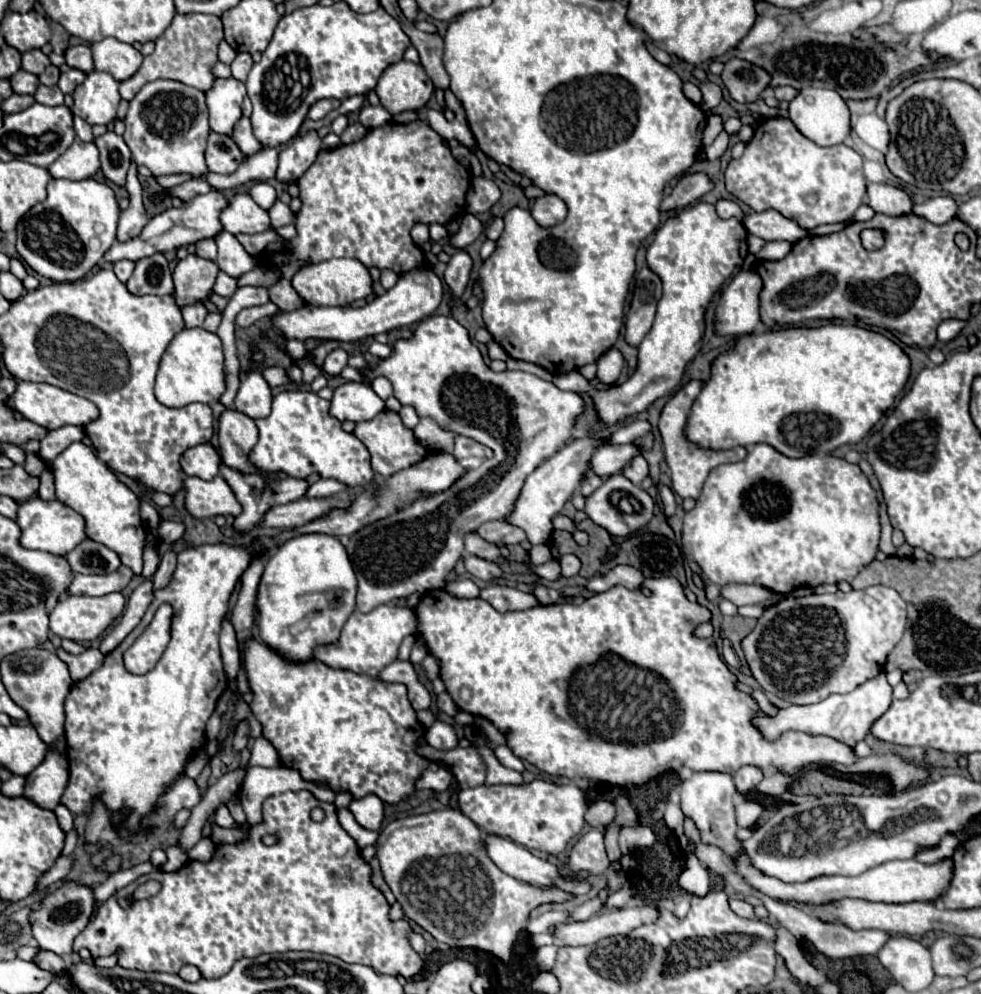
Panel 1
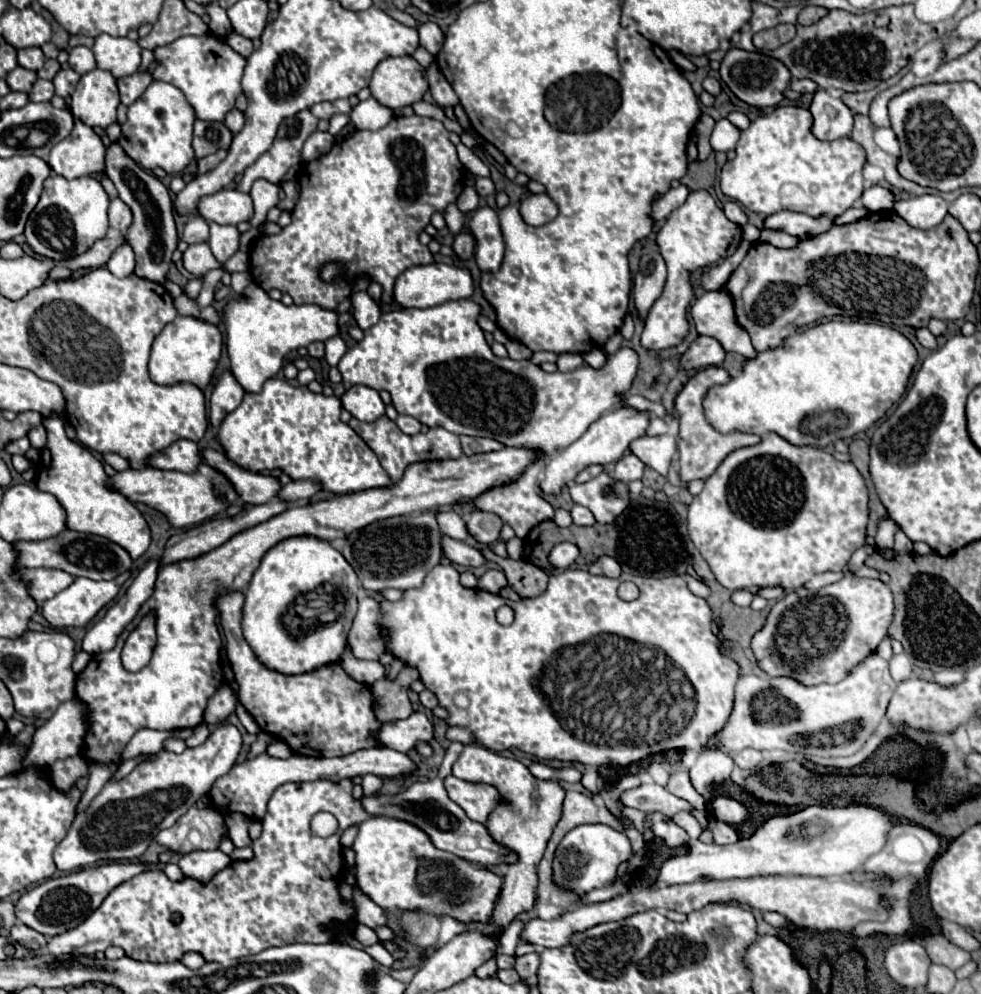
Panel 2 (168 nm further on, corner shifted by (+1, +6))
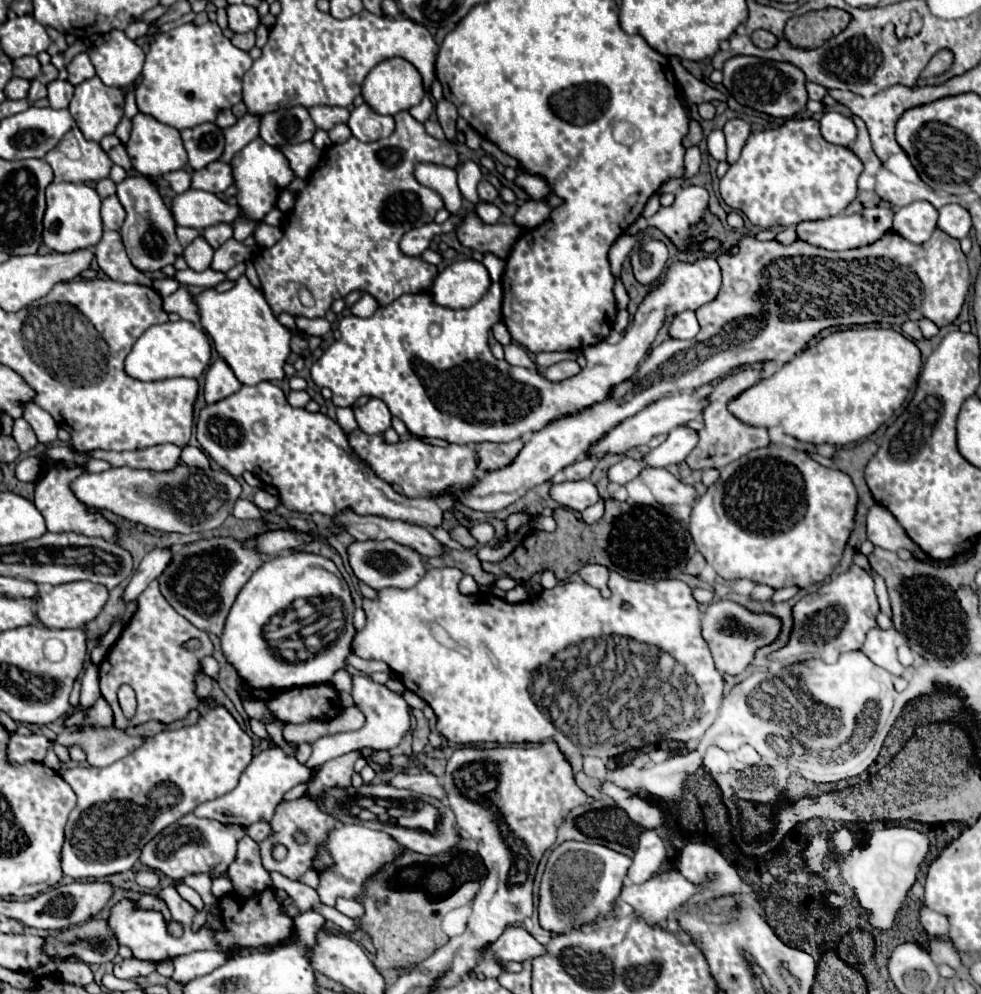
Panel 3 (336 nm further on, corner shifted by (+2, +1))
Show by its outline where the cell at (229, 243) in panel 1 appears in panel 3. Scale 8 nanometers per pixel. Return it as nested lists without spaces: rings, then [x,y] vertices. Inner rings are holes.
[[[230,224],[208,226],[208,228],[204,228],[202,236],[208,240],[208,244],[210,244],[212,248],[218,248],[218,246],[224,244],[228,238],[232,238],[232,226],[230,226]]]

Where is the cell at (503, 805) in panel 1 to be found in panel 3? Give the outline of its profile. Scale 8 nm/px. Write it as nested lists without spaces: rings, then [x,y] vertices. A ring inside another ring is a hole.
[[[428,772],[396,774],[388,784],[394,786],[394,788],[408,788],[412,792],[420,792],[424,796],[432,796],[432,798],[438,798],[438,800],[444,800],[444,796],[446,796],[438,778],[434,774],[428,774]]]

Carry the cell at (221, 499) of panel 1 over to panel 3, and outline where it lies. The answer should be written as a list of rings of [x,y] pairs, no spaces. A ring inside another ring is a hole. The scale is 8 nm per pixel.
[[[178,464],[168,472],[110,468],[100,474],[80,474],[70,482],[70,490],[86,508],[108,510],[120,518],[140,522],[162,532],[204,532],[218,528],[230,514],[242,488],[224,470],[202,470]]]

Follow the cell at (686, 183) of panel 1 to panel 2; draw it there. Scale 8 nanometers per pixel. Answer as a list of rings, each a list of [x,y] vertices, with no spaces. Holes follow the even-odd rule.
[[[679,185],[679,187],[669,189],[669,191],[653,205],[653,217],[655,217],[657,221],[665,219],[673,209],[681,207],[681,203],[685,203],[687,197],[689,197],[689,187],[687,187],[687,185]]]

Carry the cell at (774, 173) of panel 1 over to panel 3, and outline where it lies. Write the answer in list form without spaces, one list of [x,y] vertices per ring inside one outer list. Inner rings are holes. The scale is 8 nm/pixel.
[[[792,118],[780,128],[750,134],[740,160],[720,180],[720,194],[730,208],[746,214],[754,226],[786,228],[804,220],[842,214],[856,198],[860,172],[862,162],[858,156],[844,146],[826,142],[816,120]]]

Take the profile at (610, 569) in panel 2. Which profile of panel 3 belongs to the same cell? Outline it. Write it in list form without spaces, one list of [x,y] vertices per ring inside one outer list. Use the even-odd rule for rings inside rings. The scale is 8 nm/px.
[[[586,564],[580,568],[580,578],[594,586],[594,588],[600,588],[604,590],[606,588],[606,582],[608,582],[608,568],[606,566],[600,566],[600,564]]]

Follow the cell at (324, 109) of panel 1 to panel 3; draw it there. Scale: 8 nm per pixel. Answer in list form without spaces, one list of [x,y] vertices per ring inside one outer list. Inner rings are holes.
[[[312,106],[310,116],[314,124],[322,130],[330,130],[340,122],[348,122],[350,112],[346,108],[332,108],[332,106]]]

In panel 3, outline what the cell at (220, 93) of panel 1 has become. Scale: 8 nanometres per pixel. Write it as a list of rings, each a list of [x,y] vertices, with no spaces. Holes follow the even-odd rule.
[[[216,22],[176,26],[160,34],[146,54],[142,84],[136,90],[138,110],[176,130],[214,122],[220,110],[242,100],[242,76],[250,66],[250,54],[236,48]]]

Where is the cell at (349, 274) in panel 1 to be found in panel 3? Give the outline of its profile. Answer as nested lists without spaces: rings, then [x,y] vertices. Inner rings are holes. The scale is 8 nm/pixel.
[[[364,292],[362,294],[362,298],[350,308],[352,310],[352,314],[354,316],[360,316],[360,318],[368,318],[368,316],[372,316],[374,312],[376,312],[376,308],[378,308],[378,302],[376,302],[376,298],[372,296],[372,294],[368,294],[368,292]]]

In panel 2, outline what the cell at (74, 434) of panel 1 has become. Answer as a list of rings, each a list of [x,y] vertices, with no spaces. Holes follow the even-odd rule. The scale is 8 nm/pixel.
[[[35,427],[35,429],[31,429],[29,431],[29,441],[31,441],[31,445],[35,447],[35,449],[41,449],[41,447],[45,447],[45,427]]]

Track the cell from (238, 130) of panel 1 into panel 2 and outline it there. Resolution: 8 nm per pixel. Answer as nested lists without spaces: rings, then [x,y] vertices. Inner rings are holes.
[[[239,109],[229,111],[225,117],[225,125],[231,129],[231,133],[239,133],[239,129],[243,127],[243,113]]]

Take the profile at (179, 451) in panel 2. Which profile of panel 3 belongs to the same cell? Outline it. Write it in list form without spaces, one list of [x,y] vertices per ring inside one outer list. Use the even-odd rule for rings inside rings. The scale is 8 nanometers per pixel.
[[[160,444],[142,450],[90,450],[84,452],[90,458],[102,458],[110,462],[110,466],[128,466],[138,470],[172,470],[180,460],[180,448],[174,444]]]

